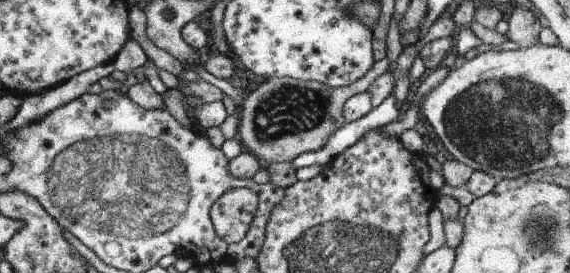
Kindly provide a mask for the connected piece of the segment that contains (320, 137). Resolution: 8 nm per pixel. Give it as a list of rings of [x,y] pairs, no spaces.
[[[386,56],[375,62],[363,78],[344,87],[331,87],[293,77],[261,79],[257,88],[245,96],[237,137],[249,152],[263,162],[292,162],[304,152],[317,152],[327,144],[331,134],[345,124],[345,102],[355,94],[368,90],[377,77],[389,71],[390,63]]]

